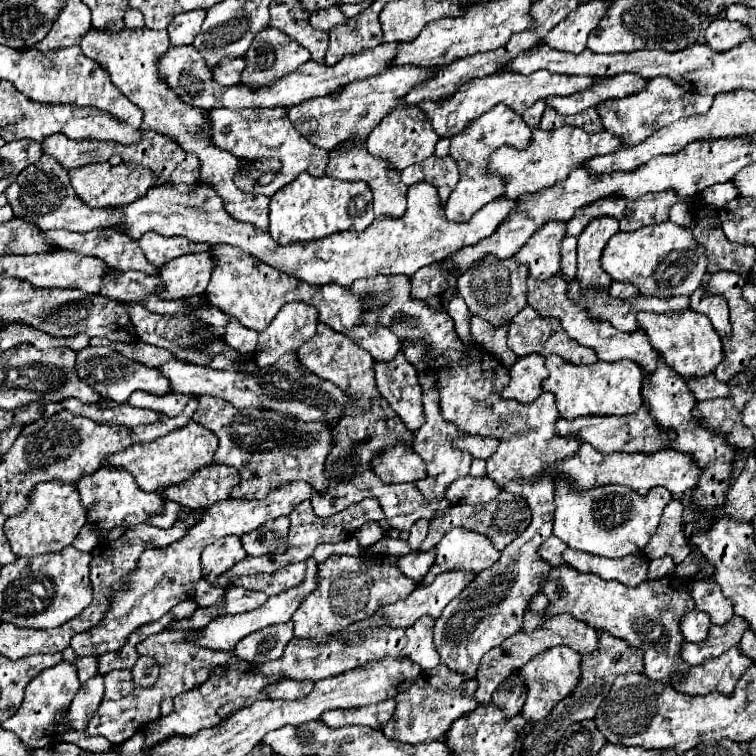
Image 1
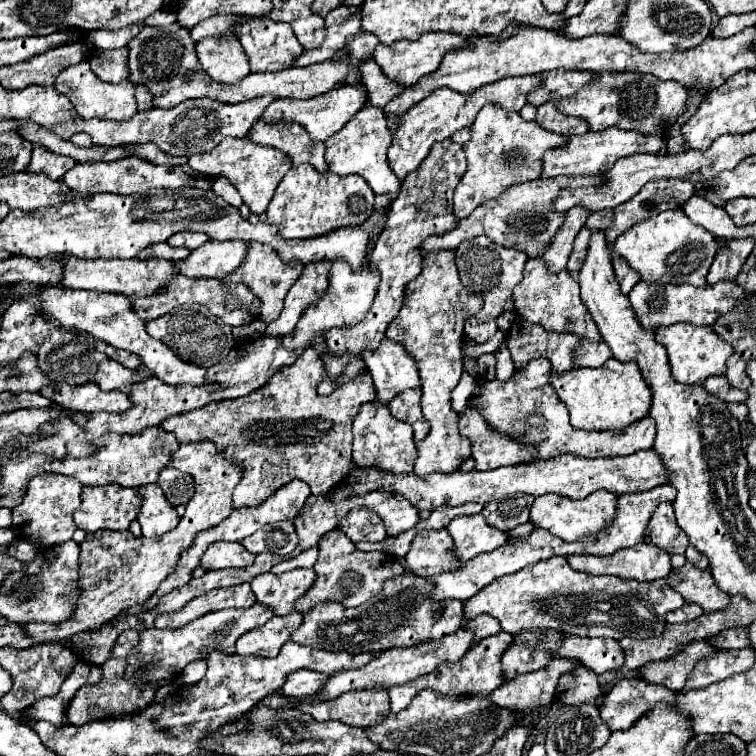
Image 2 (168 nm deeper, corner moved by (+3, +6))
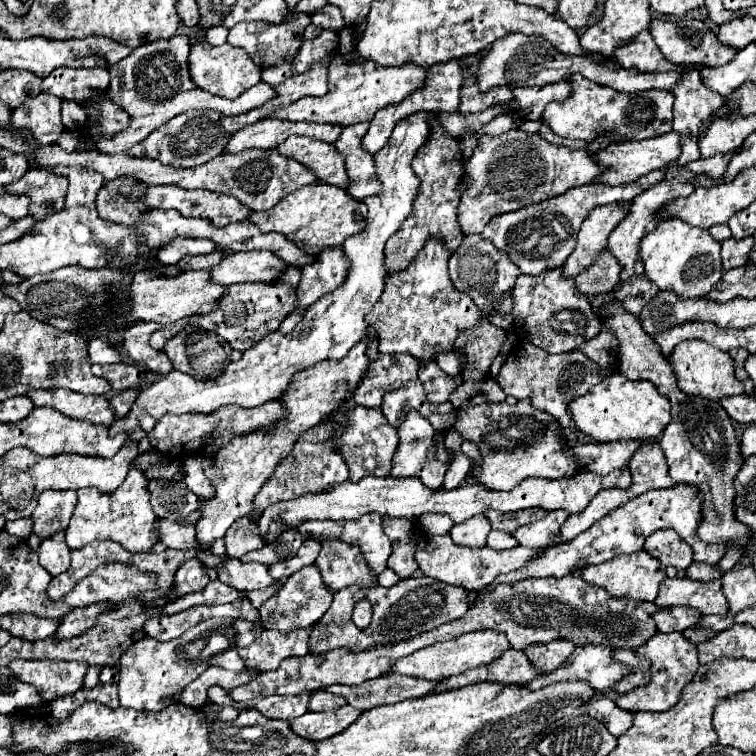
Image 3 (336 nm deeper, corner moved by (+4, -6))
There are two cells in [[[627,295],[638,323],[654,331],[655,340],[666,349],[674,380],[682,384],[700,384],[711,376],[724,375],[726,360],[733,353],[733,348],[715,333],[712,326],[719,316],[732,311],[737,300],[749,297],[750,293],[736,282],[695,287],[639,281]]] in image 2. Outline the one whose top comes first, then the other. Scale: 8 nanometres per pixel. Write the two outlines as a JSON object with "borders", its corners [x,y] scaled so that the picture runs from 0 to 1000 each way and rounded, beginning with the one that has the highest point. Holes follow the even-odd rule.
{"borders":[[[[845,372],[835,385],[829,386],[839,418],[848,433],[862,437],[893,427],[909,426],[922,431],[943,431],[951,418],[968,411],[971,402],[980,393],[991,393],[974,373],[952,373],[930,380],[913,376],[856,376]]],[[[909,426],[893,427],[865,435],[865,444],[882,464],[890,501],[902,508],[926,508],[940,497],[958,496],[960,476],[970,467],[967,455],[954,448],[942,431],[922,431]]]]}

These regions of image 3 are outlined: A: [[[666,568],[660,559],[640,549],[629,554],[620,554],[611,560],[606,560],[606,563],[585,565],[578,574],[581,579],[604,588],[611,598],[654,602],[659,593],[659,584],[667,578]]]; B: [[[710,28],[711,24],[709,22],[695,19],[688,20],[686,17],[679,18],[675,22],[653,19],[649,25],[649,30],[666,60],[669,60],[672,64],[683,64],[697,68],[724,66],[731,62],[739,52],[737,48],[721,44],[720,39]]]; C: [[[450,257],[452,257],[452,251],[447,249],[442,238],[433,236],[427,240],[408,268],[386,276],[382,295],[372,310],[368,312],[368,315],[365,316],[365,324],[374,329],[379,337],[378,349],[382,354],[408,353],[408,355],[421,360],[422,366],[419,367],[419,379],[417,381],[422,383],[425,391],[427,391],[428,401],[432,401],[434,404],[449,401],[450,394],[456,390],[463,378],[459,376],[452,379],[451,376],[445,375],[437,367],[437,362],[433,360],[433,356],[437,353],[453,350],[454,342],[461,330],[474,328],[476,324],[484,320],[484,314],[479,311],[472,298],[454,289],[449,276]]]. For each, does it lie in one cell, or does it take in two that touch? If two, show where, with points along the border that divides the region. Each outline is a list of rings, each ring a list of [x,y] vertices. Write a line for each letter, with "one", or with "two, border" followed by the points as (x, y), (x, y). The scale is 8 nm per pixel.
A: one
B: one
C: one

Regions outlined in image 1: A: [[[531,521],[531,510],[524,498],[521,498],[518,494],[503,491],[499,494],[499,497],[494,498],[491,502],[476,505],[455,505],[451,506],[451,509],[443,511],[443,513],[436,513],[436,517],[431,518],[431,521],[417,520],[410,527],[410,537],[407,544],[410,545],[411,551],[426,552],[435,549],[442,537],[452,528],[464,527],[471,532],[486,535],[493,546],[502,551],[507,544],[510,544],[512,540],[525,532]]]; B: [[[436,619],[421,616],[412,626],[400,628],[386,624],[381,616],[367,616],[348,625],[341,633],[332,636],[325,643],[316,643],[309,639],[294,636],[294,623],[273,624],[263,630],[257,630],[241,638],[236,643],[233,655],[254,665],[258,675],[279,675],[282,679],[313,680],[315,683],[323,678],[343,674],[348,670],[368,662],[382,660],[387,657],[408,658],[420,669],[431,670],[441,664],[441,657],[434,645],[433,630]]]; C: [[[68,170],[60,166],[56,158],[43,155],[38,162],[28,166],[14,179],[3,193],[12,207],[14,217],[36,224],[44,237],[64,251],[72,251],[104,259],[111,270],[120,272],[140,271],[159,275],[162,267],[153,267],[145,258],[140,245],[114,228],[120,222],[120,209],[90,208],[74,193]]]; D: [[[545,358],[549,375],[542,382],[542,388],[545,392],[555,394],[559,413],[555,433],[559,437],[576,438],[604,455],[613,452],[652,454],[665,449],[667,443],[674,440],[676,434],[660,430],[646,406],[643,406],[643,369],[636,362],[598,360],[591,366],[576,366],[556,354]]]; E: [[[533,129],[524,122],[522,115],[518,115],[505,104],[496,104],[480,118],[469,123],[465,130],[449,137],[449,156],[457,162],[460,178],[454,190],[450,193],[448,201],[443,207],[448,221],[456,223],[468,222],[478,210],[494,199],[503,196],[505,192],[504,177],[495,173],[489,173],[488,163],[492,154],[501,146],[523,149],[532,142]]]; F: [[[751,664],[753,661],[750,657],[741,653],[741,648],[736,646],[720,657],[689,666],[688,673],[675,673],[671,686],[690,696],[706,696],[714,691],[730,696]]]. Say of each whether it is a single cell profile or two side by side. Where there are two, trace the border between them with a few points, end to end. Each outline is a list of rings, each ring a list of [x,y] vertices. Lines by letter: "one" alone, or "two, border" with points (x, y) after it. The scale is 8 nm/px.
A: two, border (429, 521), (425, 537), (417, 549)
B: two, border (293, 635), (283, 647), (279, 657), (254, 666)
C: two, border (113, 228), (108, 226), (92, 228), (81, 232), (68, 229), (48, 229), (43, 231)
D: two, border (642, 404), (634, 413), (627, 413), (625, 415), (584, 415), (570, 420), (559, 417)
E: one
F: one

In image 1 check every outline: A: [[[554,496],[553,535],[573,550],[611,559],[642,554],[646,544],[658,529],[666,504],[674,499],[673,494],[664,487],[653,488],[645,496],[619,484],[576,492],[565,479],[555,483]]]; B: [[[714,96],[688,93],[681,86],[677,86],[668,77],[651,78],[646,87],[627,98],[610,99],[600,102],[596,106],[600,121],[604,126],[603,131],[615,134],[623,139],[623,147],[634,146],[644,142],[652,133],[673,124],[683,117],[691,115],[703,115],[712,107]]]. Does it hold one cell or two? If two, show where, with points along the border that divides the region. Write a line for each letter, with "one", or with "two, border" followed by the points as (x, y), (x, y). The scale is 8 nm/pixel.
A: one
B: one

